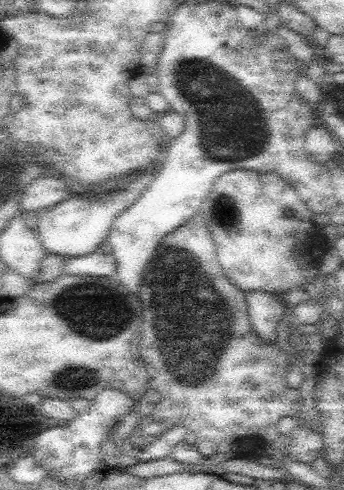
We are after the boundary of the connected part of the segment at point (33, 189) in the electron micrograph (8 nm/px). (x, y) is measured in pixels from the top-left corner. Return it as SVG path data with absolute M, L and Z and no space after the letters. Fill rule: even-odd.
M41 175L39 179L35 179L27 187L23 187L19 207L21 207L21 213L47 211L47 209L55 207L57 203L61 203L63 199L67 199L69 195L73 195L73 191L71 191L69 183L65 183L65 179Z

